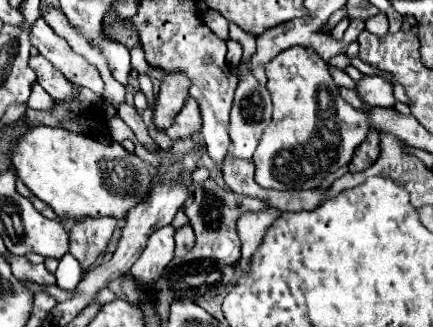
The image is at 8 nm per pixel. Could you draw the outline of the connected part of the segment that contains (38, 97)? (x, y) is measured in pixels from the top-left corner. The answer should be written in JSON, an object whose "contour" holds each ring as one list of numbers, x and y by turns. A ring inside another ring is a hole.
{"contour":[[34,85,34,87,32,87,32,93,30,93,30,99,28,99,26,105,28,105,30,109,50,111,52,105,54,105,54,101,52,101,52,97,50,97,40,85]]}

